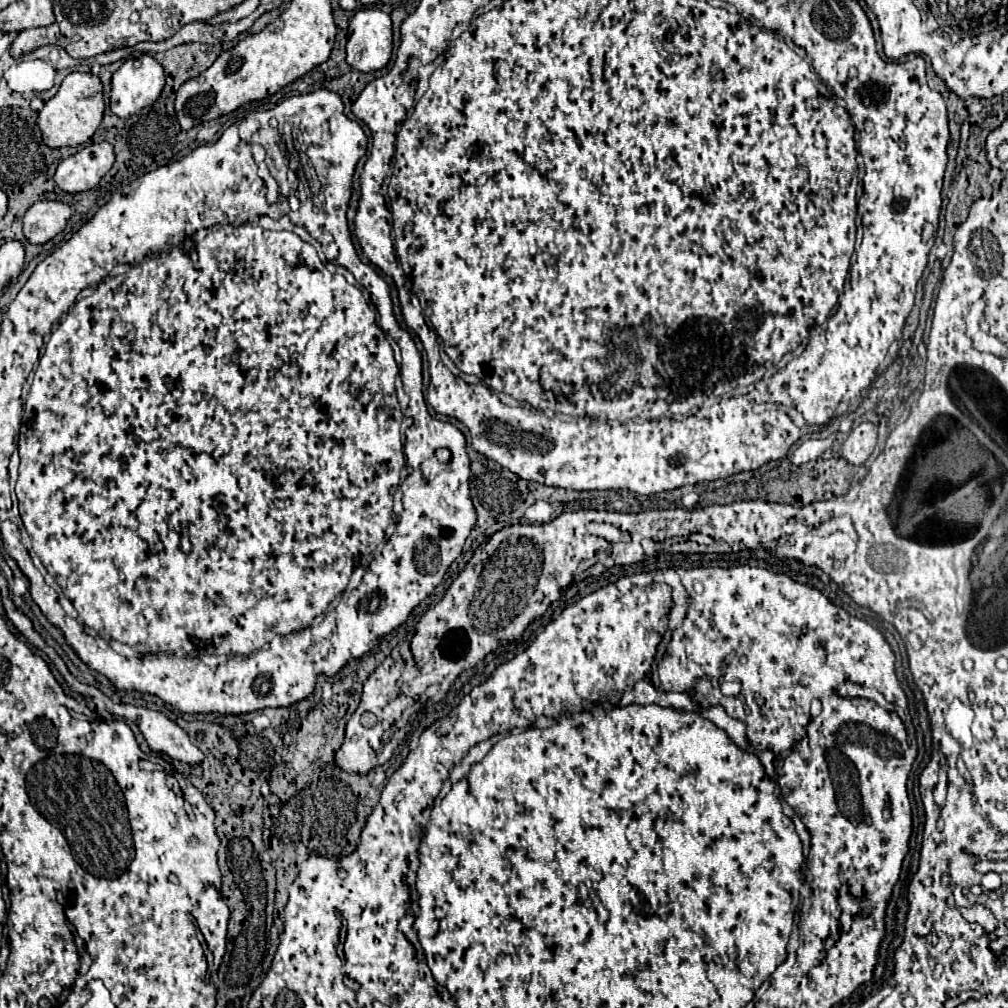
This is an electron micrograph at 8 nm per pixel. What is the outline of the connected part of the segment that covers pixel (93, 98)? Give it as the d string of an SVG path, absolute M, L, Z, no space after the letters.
M69 73L55 97L45 101L43 109L39 111L37 125L43 133L43 141L49 147L77 147L81 143L87 143L95 129L99 127L105 111L105 99L103 99L103 85L101 79L91 73Z

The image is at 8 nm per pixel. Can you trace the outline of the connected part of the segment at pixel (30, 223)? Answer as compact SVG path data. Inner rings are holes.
M37 201L23 217L23 233L31 245L43 245L61 233L71 219L71 207L61 201Z

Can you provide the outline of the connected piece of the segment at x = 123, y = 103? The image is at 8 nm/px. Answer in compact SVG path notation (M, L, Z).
M151 57L127 59L111 79L111 111L117 117L131 117L157 101L165 87L163 67Z

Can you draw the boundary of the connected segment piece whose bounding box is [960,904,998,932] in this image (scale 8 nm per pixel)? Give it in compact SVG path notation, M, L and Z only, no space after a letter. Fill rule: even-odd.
M976 904L971 908L962 908L962 916L970 923L980 924L986 932L992 932L997 927L997 920L992 912L983 905Z

